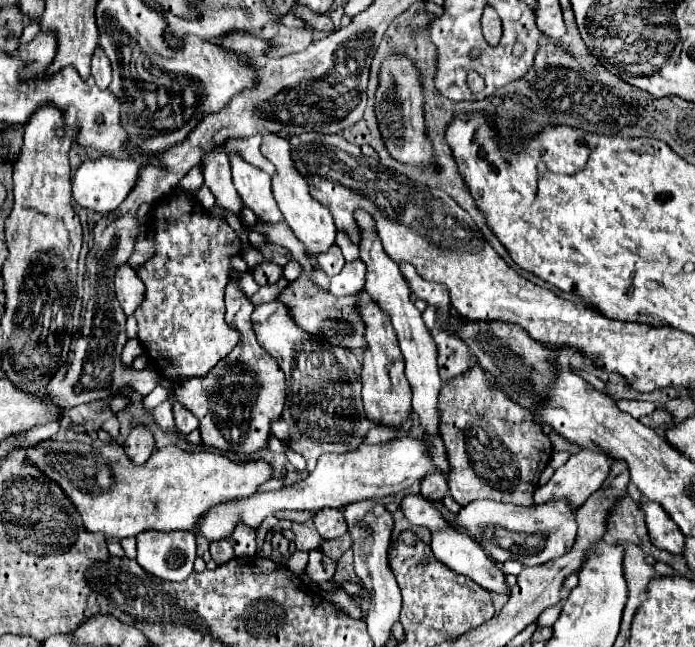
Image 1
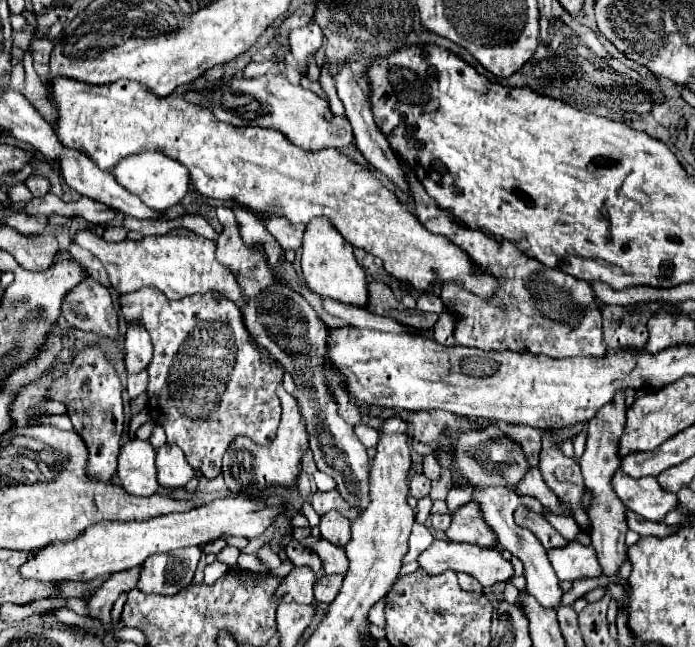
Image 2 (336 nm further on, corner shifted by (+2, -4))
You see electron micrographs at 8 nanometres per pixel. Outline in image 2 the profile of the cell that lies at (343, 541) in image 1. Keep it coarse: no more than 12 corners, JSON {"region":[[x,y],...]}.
{"region":[[293,567],[275,601],[311,605],[317,577],[311,567]]}

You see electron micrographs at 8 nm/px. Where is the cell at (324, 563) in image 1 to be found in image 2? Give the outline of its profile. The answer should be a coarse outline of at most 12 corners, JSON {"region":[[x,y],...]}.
{"region":[[323,575],[315,583],[315,601],[331,603],[341,575]]}

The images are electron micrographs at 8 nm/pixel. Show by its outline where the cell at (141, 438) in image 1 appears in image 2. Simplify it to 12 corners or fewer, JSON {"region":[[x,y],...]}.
{"region":[[149,441],[119,449],[117,475],[131,495],[159,491]]}

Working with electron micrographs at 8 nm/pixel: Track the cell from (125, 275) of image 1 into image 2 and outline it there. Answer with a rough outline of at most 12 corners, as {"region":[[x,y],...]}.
{"region":[[127,323],[125,365],[139,373],[151,361],[143,323]]}

